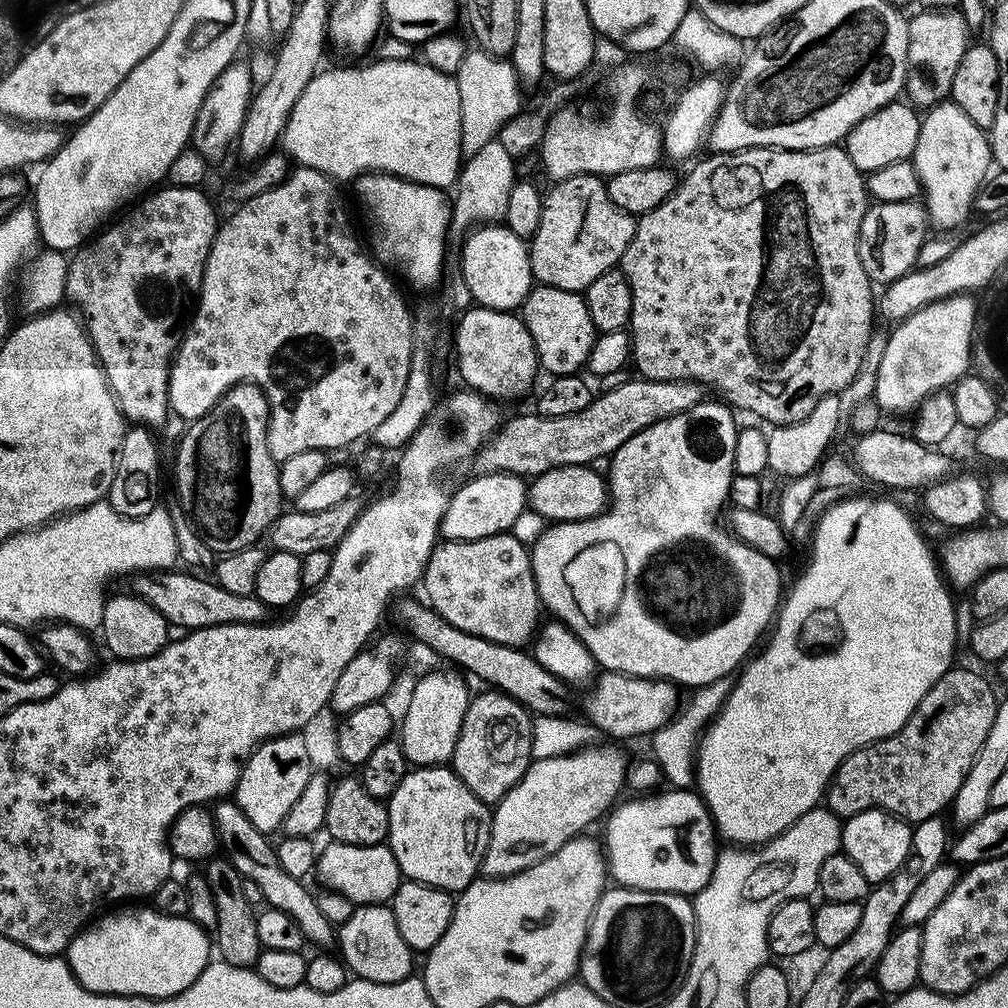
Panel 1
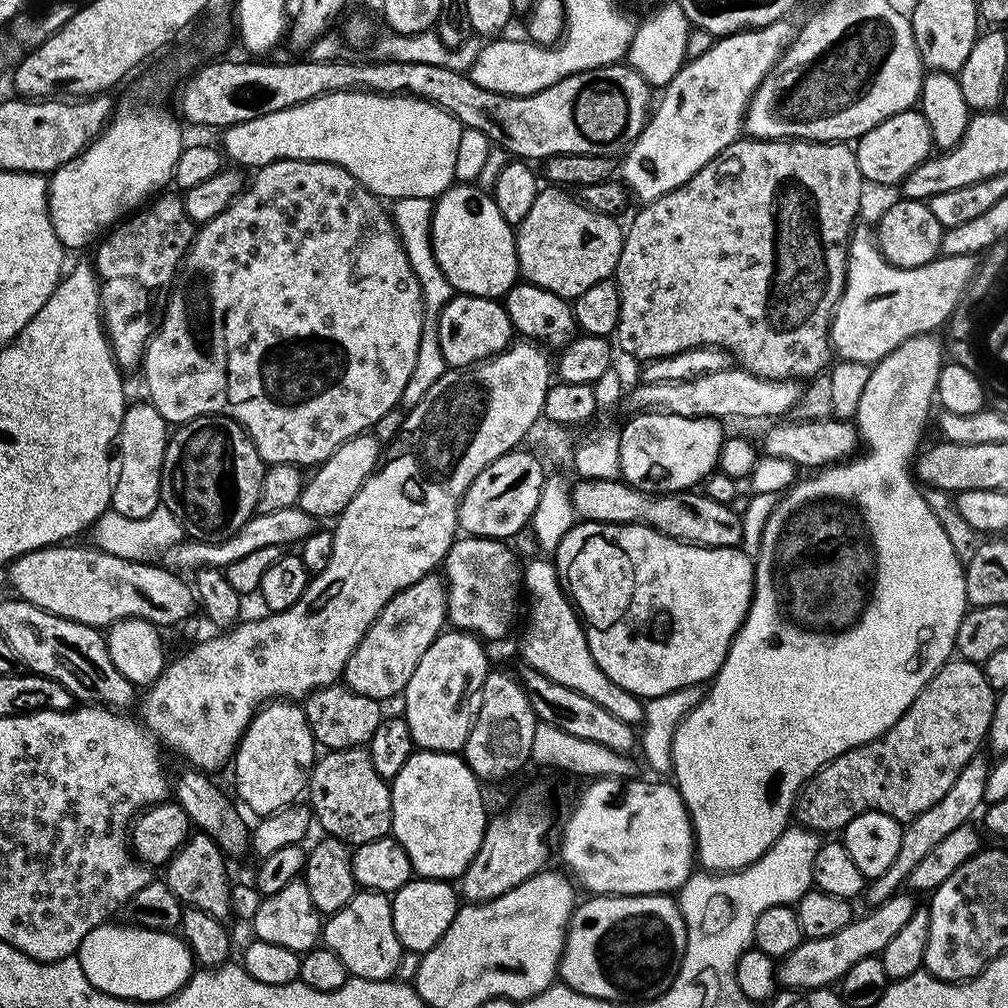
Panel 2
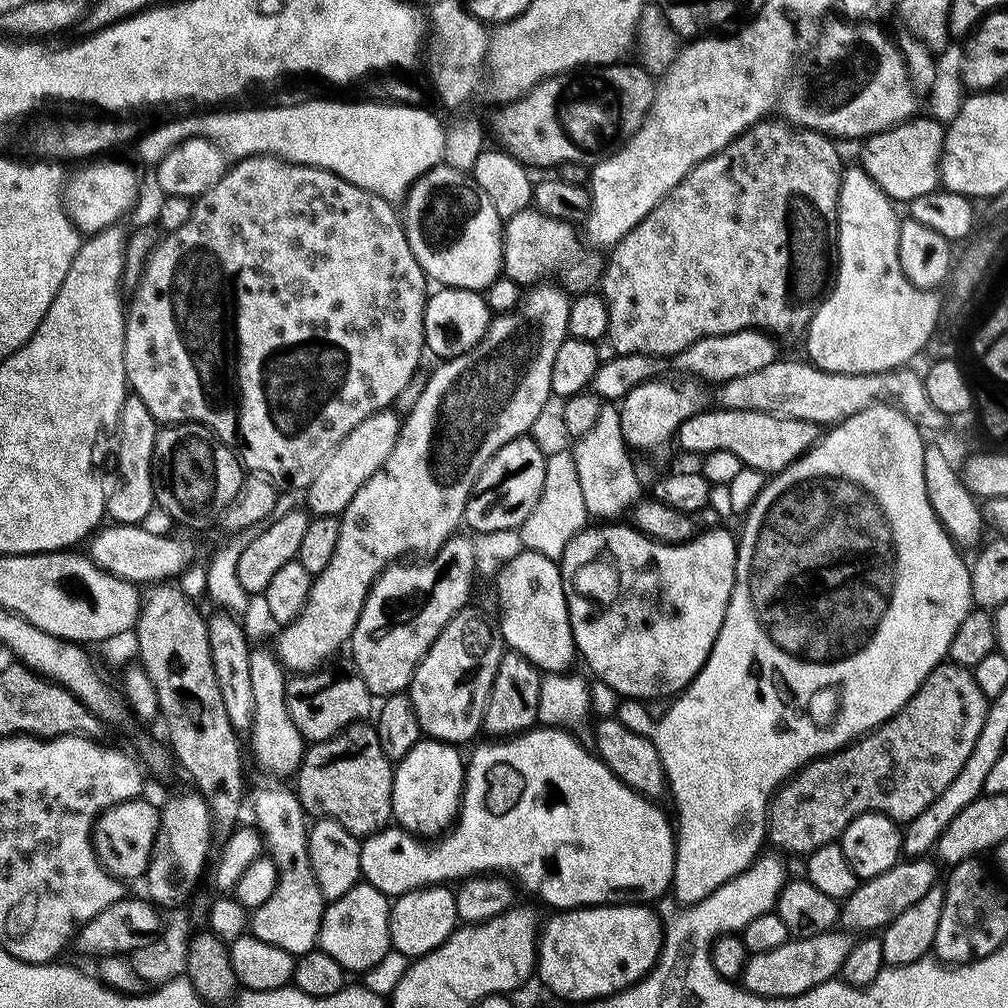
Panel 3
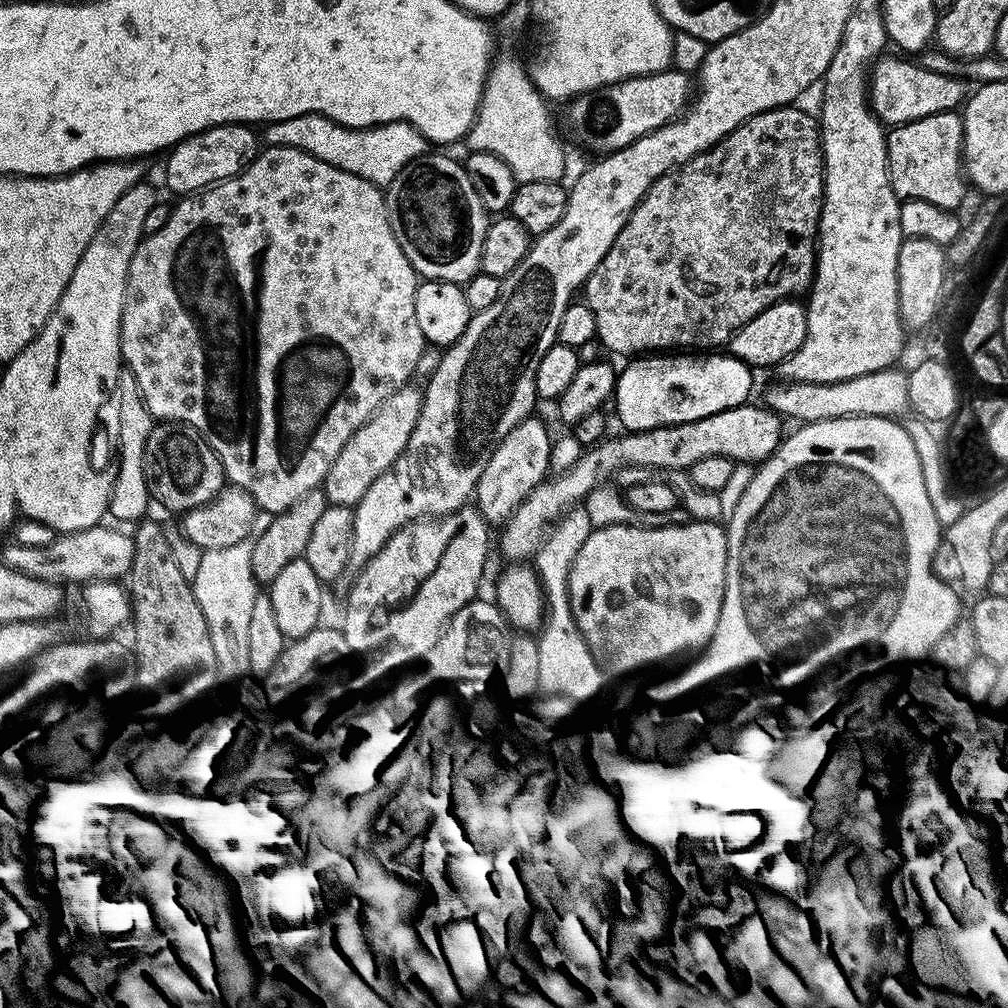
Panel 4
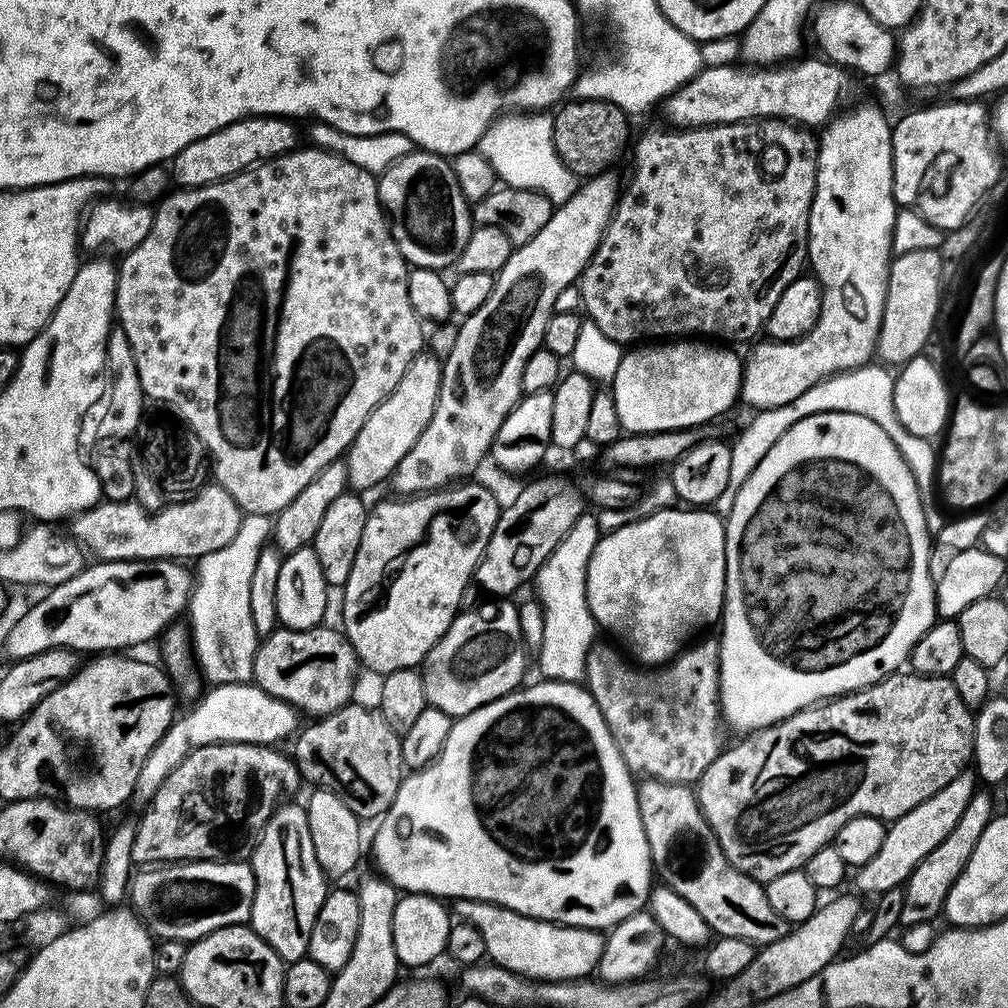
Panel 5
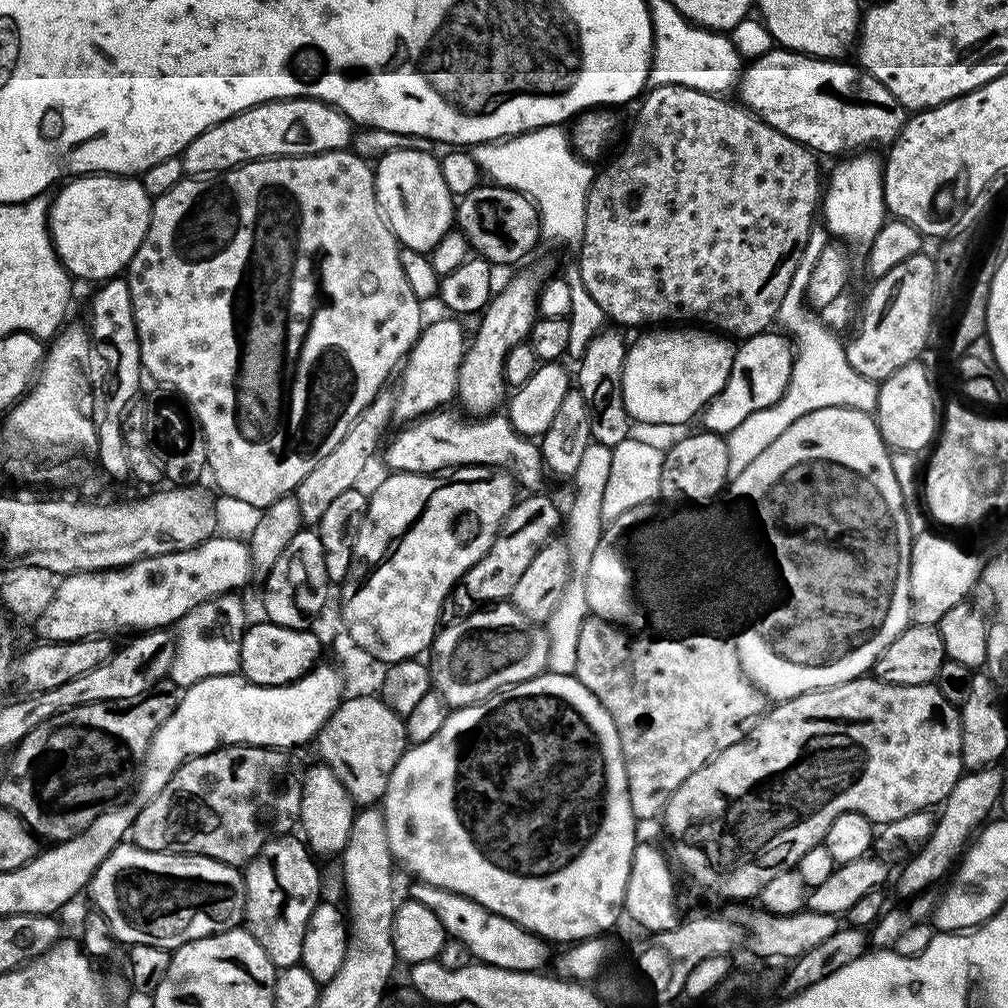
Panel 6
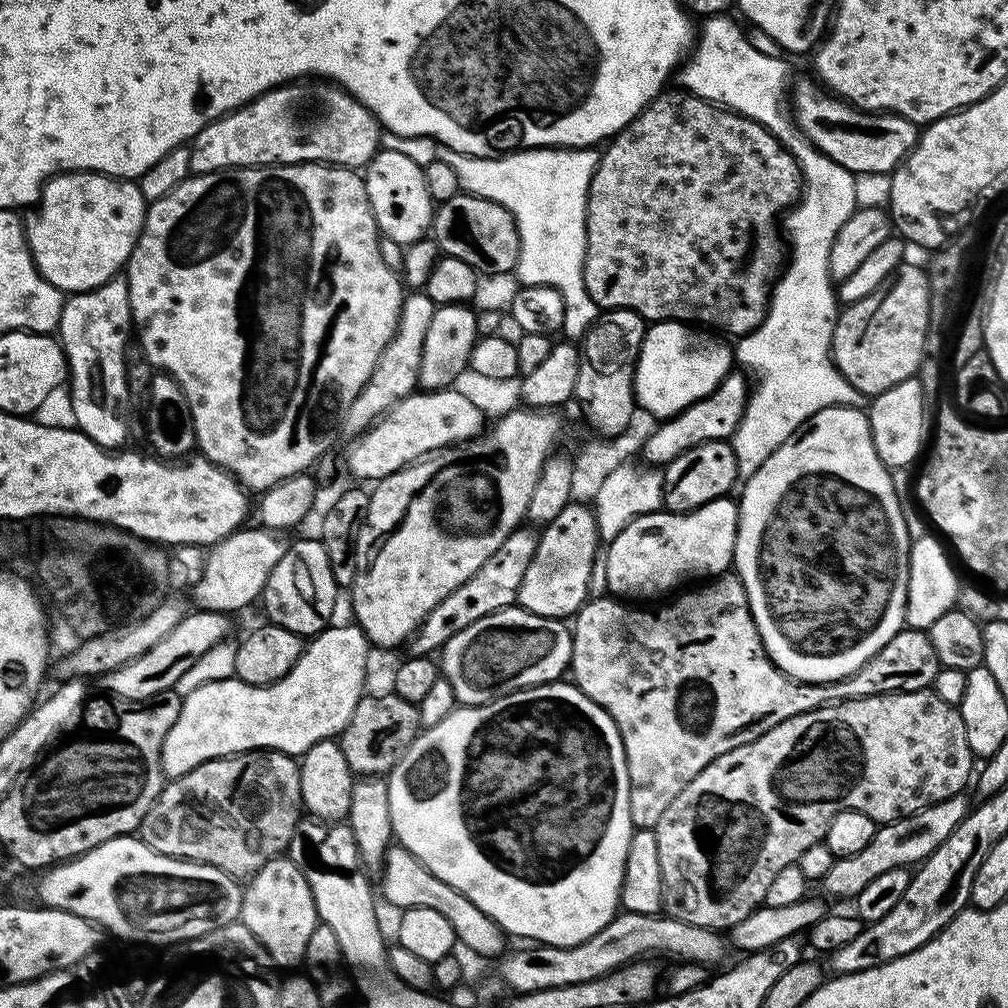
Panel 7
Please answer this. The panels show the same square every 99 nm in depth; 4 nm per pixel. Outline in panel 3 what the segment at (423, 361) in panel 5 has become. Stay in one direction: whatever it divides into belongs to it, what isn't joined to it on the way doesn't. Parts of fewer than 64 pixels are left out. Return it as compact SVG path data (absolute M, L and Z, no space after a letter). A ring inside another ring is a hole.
M387 408L360 422L331 453L307 489L307 509L315 516L341 515L365 481L384 464L397 441L401 419Z

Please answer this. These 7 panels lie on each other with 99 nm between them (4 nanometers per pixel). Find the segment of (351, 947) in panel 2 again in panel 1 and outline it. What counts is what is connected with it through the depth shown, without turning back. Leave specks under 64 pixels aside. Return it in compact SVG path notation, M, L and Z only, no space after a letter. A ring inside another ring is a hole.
M387 903L361 904L356 906L353 913L341 923L338 928L338 944L340 940L340 952L347 971L357 980L369 980L375 984L393 984L409 979L413 975L412 959L414 953L408 947L406 938L398 934L398 922L394 922L394 914Z

